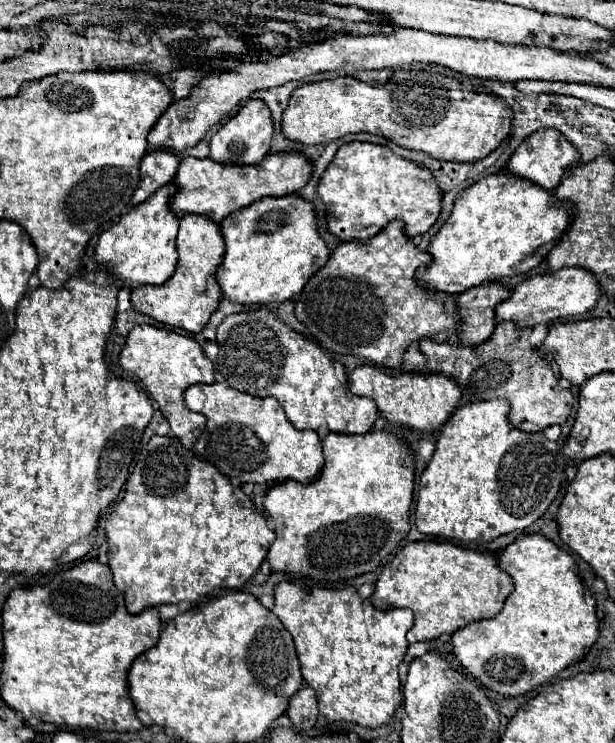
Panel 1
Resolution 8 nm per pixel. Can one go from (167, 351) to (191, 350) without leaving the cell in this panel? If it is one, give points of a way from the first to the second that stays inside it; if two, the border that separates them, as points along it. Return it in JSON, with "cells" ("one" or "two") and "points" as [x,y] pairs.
{"cells":"one","points":[[181,348]]}

